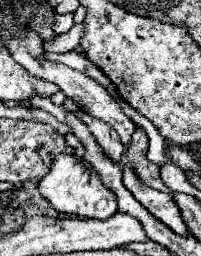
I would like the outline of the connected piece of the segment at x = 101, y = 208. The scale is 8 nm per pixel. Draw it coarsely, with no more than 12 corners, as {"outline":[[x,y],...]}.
{"outline":[[75,155],[55,157],[39,193],[73,217],[117,211],[95,169]]}

